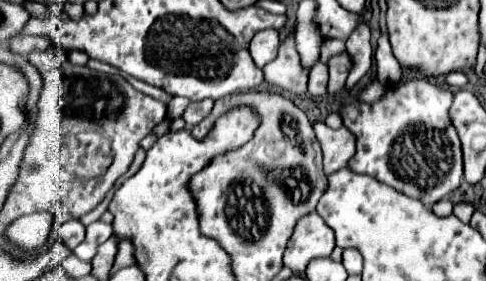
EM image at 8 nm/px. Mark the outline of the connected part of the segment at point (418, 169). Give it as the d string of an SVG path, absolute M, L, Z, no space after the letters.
M403 77L399 83L391 83L387 93L375 103L343 103L337 113L343 119L343 125L357 137L357 153L349 161L349 169L369 175L407 197L419 199L425 207L431 207L439 199L447 197L461 185L463 179L463 159L461 143L457 137L455 125L449 121L449 107L453 103L453 91L439 87L427 79L409 79Z

